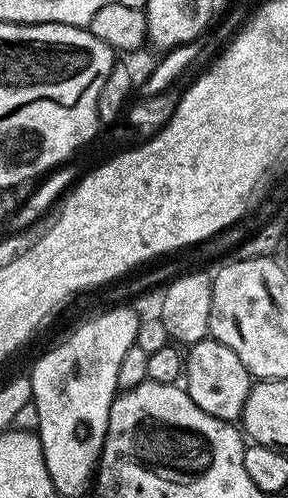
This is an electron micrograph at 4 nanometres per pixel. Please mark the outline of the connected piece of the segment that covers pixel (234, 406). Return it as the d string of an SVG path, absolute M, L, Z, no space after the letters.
M213 337L204 338L188 347L185 354L185 372L183 375L183 388L207 412L207 416L215 416L224 422L236 423L241 417L243 408L247 404L247 396L253 387L254 379L249 369L223 344Z

